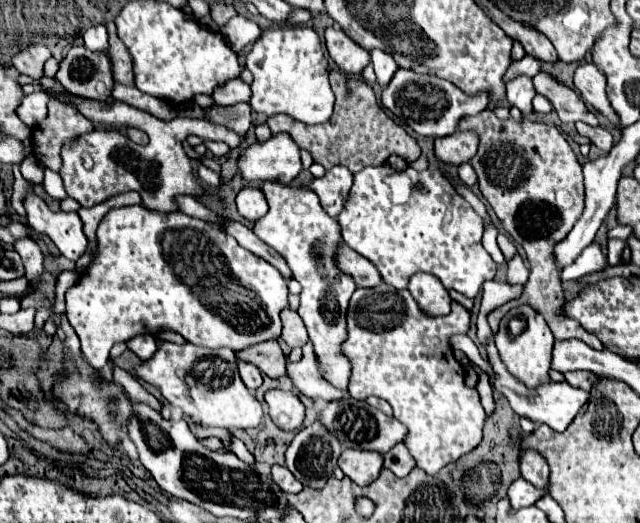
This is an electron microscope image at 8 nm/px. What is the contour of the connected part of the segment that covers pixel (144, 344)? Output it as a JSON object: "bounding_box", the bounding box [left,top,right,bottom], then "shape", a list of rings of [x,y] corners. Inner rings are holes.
{"bounding_box":[128,335,156,359],"shape":[[[138,335],[130,339],[128,347],[140,357],[140,359],[150,359],[156,353],[156,341],[152,335]]]}

